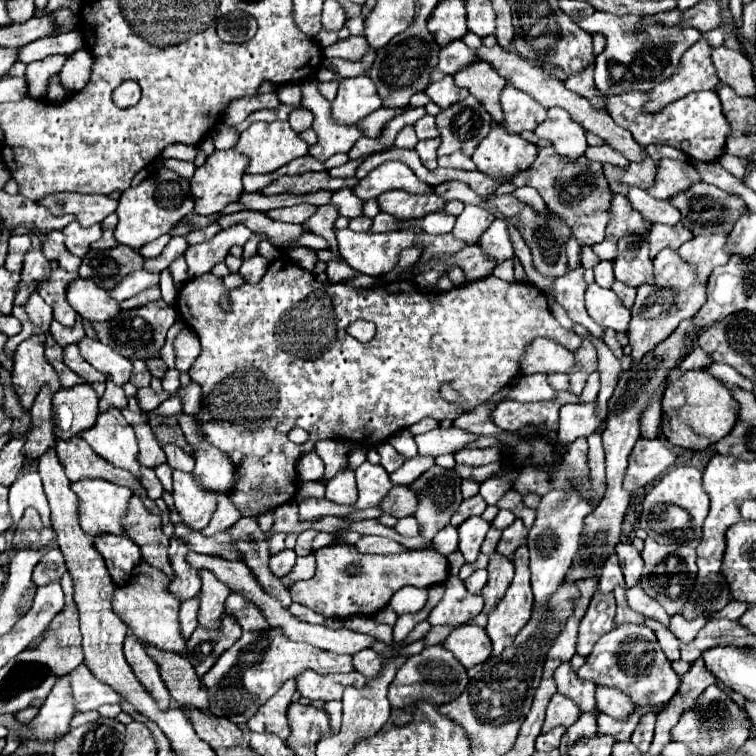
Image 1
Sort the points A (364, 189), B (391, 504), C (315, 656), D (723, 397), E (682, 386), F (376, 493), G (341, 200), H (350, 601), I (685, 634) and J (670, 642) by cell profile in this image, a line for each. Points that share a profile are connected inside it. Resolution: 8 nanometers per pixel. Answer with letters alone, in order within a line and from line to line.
A
B
C
D E
F
G
H
I
J

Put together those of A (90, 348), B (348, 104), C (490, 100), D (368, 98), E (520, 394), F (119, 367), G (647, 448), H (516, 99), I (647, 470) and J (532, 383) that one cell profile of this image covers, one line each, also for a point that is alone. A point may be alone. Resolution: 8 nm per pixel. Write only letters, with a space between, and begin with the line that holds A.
A F
B D
C
E J
G I
H

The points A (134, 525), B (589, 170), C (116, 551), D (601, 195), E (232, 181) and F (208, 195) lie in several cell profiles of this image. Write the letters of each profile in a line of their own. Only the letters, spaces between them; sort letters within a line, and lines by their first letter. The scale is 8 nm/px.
A
B D
C
E F

